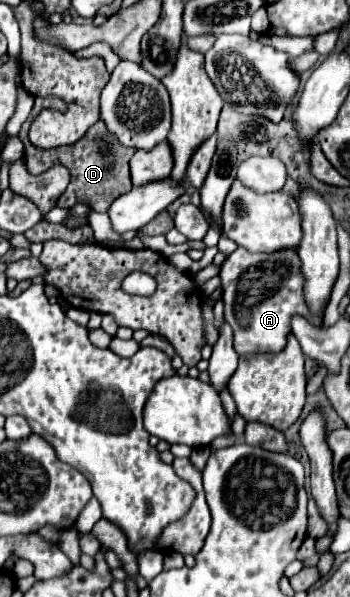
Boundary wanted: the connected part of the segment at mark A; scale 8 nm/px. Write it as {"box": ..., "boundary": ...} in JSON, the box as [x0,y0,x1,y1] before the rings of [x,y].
{"box":[218,248,318,354],"boundary":[[[236,248],[226,256],[218,276],[224,290],[226,322],[230,322],[234,330],[234,348],[238,354],[280,352],[286,346],[292,314],[304,314],[312,324],[318,322],[306,308],[302,296],[304,278],[300,272],[300,258],[294,250],[252,254],[246,248]]]}

